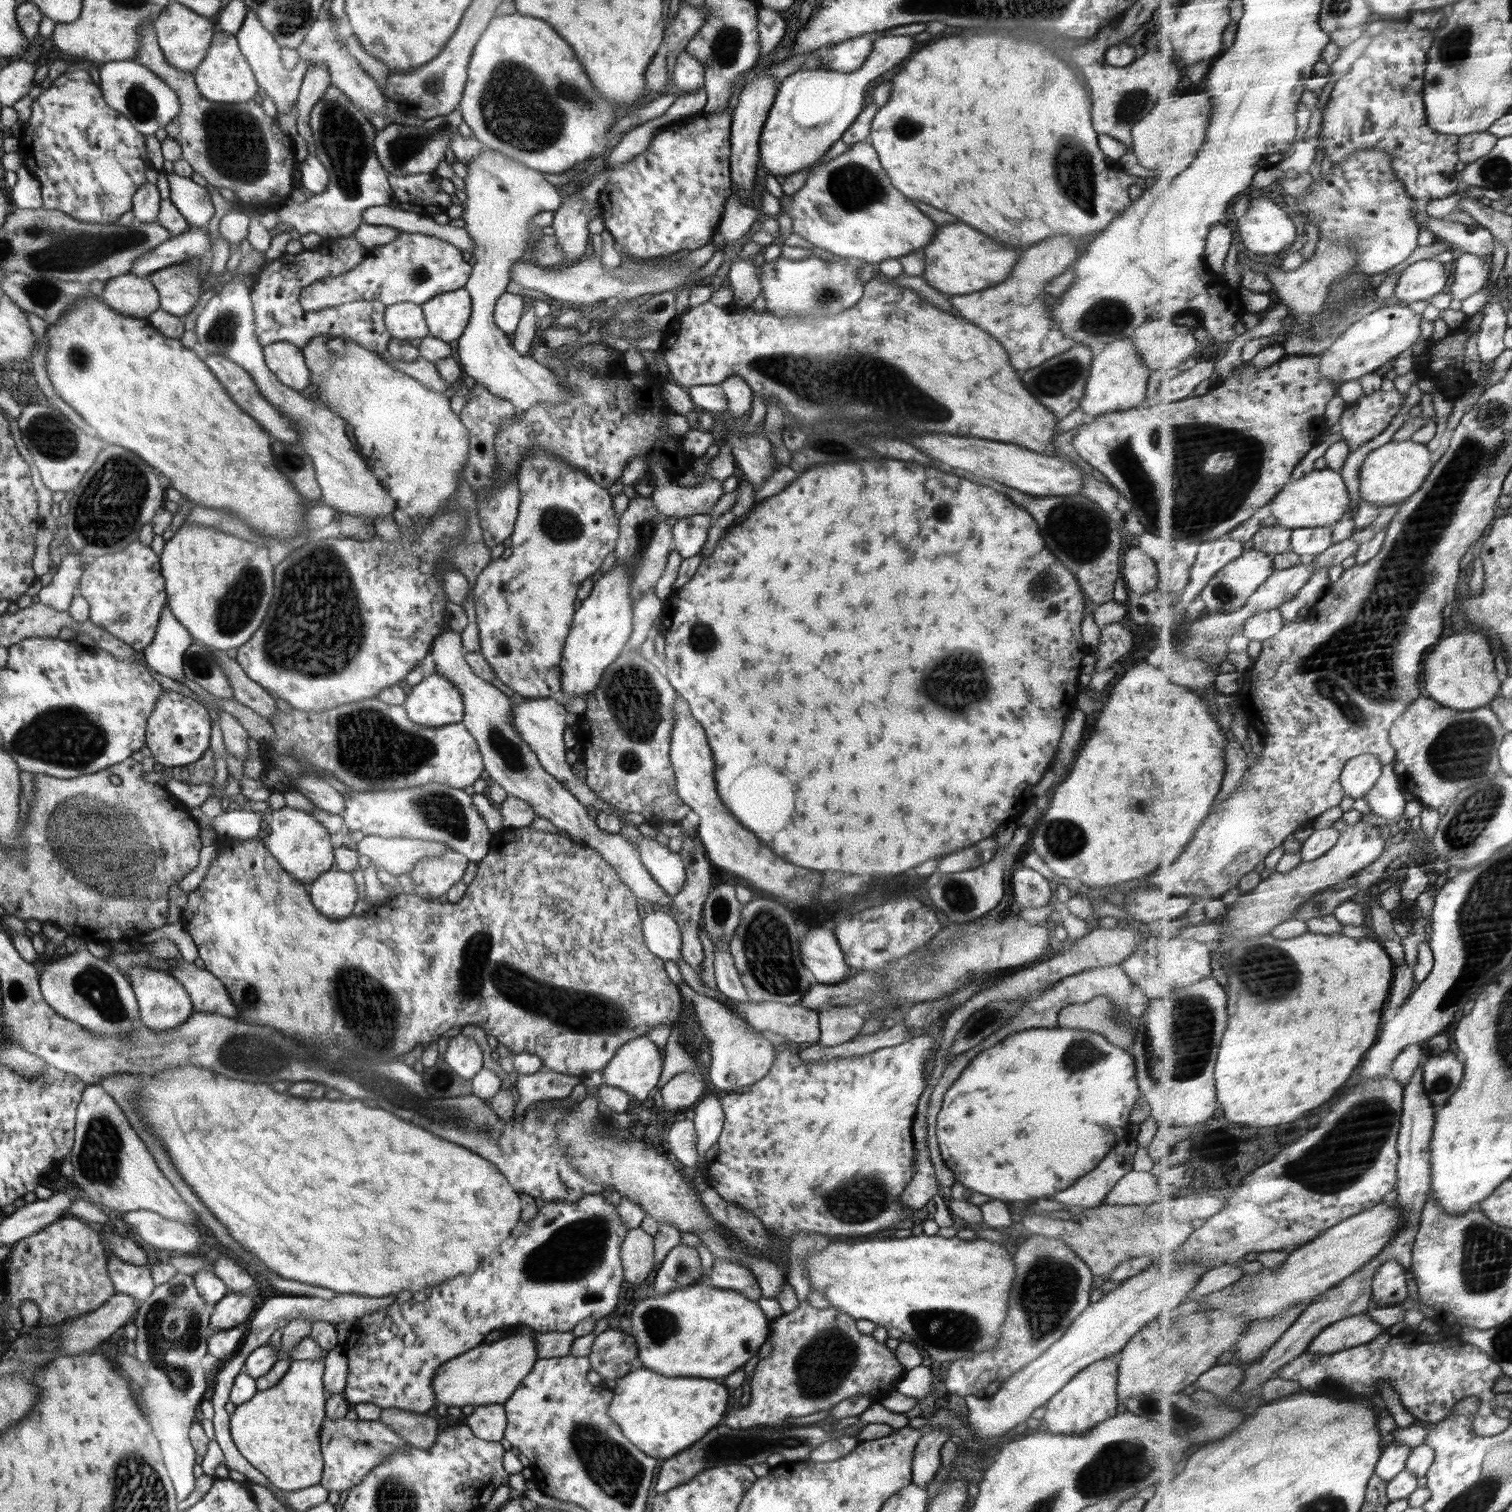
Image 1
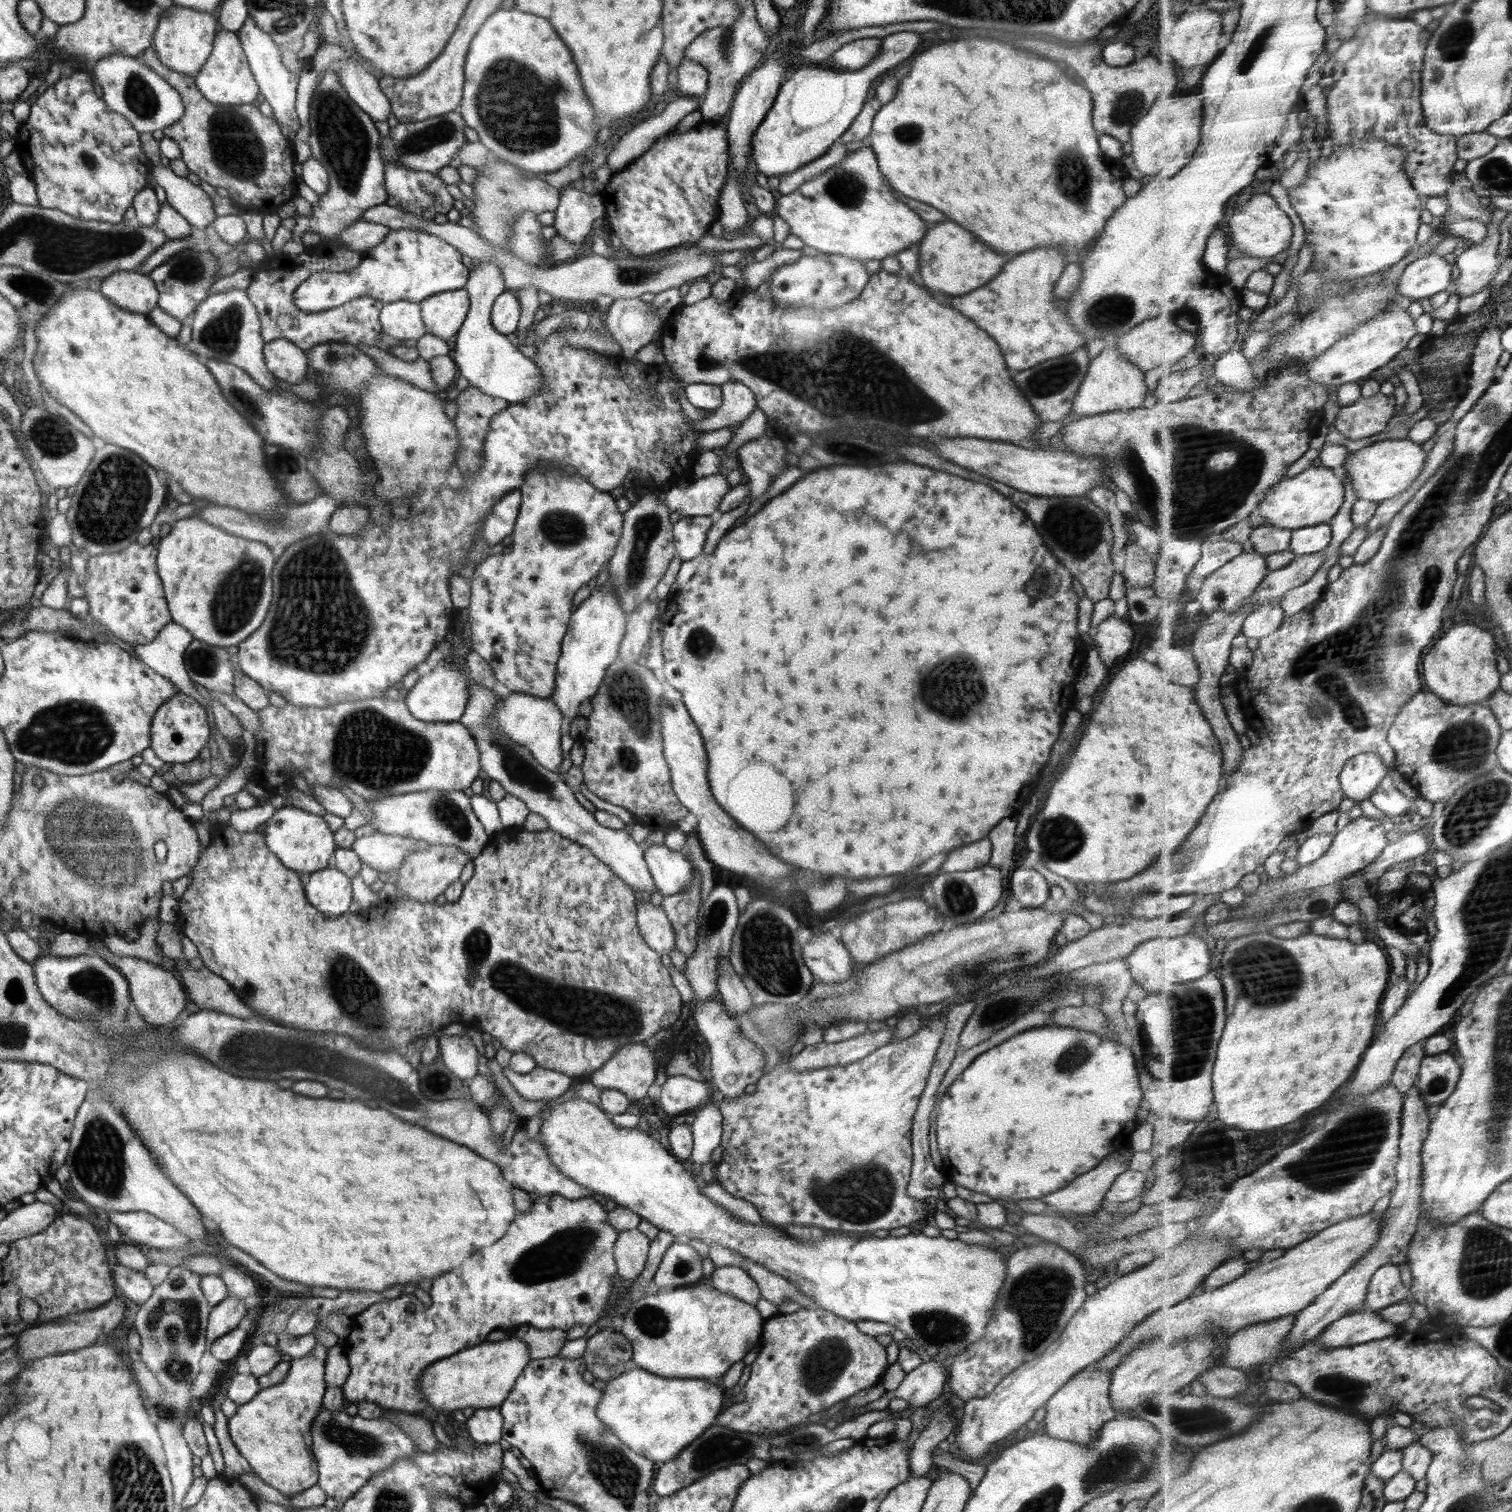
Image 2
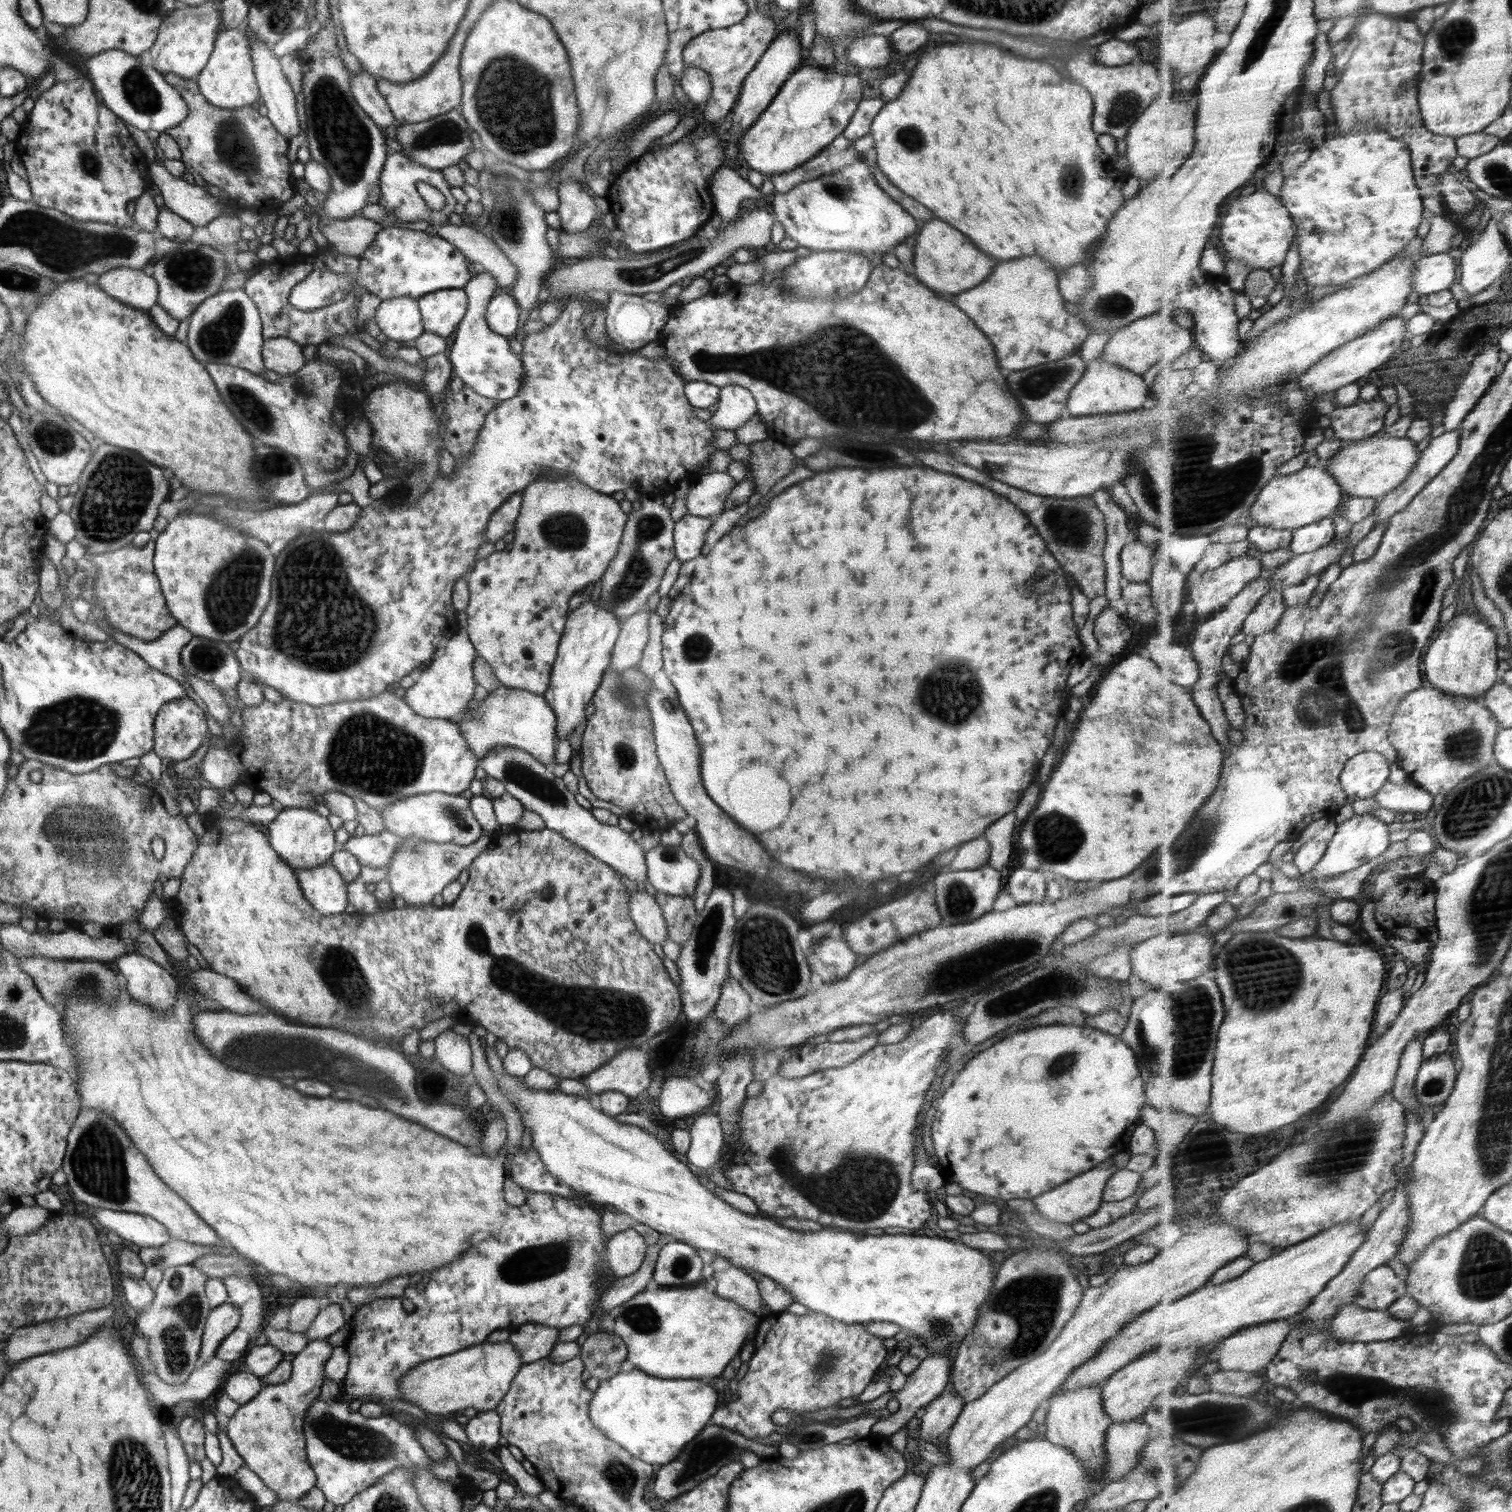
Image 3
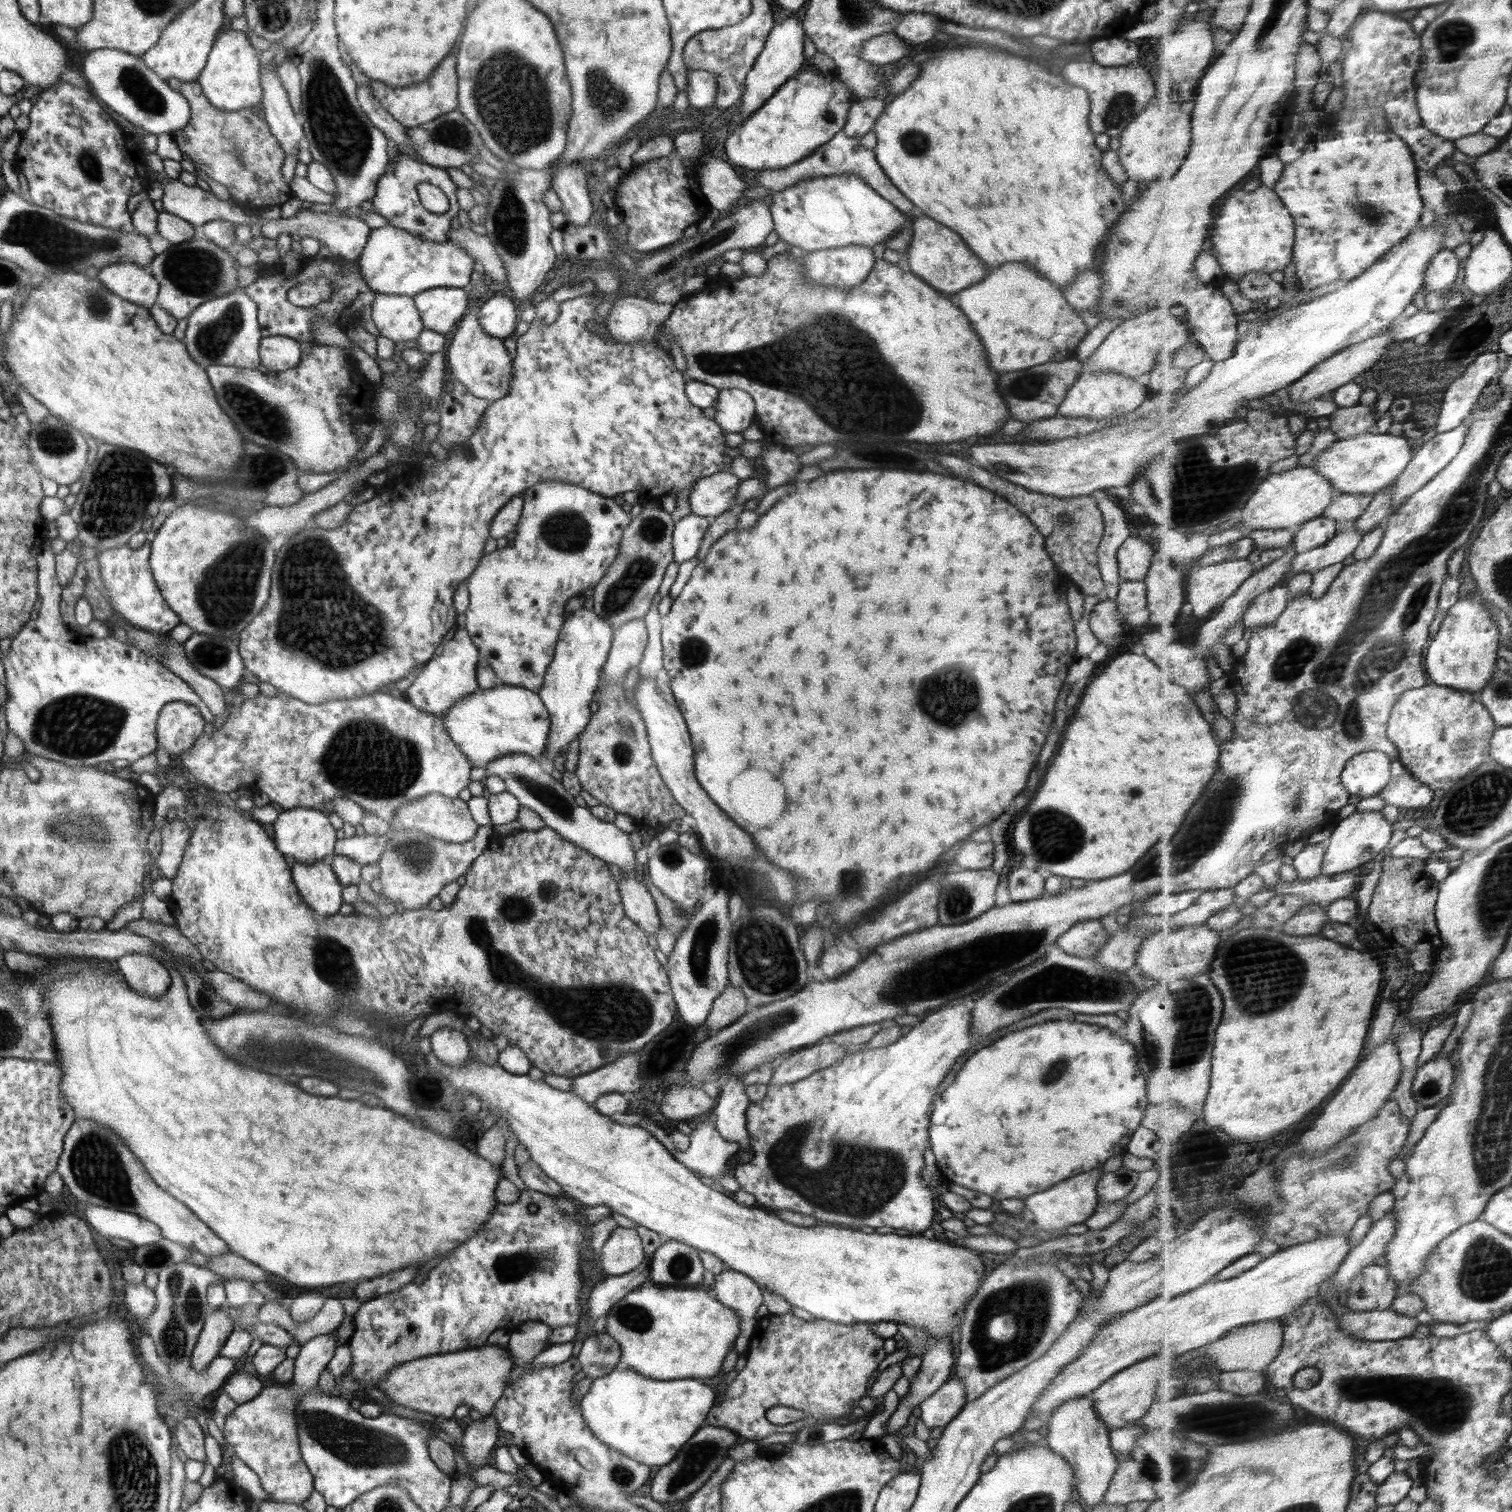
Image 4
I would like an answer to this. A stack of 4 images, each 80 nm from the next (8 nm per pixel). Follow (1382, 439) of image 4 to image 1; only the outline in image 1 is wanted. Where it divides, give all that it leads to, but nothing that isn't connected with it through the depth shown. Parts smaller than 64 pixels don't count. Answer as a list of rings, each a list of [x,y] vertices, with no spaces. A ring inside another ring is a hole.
[[[1407,440],[1406,442],[1392,441],[1386,446],[1377,448],[1368,456],[1361,470],[1361,491],[1364,500],[1379,504],[1406,503],[1414,494],[1420,492],[1429,476],[1433,474],[1433,453],[1426,444]]]

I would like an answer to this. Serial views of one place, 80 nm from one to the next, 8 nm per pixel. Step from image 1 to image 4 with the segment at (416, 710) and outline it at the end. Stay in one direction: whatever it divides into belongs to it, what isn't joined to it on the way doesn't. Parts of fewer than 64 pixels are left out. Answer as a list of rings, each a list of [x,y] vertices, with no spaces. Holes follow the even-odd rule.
[[[457,628],[453,638],[444,645],[442,654],[432,657],[418,670],[416,679],[405,690],[404,697],[414,708],[440,717],[459,700],[478,690],[476,667],[480,659],[480,652],[471,641],[468,631]]]

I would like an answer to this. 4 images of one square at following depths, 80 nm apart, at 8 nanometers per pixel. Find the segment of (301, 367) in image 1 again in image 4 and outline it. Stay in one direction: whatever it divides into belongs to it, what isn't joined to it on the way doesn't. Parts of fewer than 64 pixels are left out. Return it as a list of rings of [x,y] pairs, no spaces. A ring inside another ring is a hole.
[[[268,336],[260,340],[258,356],[262,366],[272,373],[282,375],[299,364],[302,350],[299,342],[288,336]]]

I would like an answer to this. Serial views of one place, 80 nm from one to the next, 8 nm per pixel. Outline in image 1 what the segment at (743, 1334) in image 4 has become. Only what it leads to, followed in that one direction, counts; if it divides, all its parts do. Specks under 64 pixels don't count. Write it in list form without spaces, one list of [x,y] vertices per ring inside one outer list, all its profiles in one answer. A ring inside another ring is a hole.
[[[715,1258],[712,1274],[708,1275],[707,1281],[718,1289],[738,1292],[752,1302],[758,1303],[762,1297],[754,1273],[750,1272],[746,1265],[743,1265],[740,1261],[724,1261]]]

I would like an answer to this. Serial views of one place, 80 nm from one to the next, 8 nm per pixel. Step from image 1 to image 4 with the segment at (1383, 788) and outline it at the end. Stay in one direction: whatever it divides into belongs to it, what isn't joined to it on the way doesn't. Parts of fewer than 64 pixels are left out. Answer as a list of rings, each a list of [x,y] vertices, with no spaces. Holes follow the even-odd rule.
[[[1408,770],[1402,776],[1393,778],[1389,787],[1379,794],[1388,805],[1398,808],[1415,809],[1430,806],[1436,792],[1429,784],[1422,782]]]

